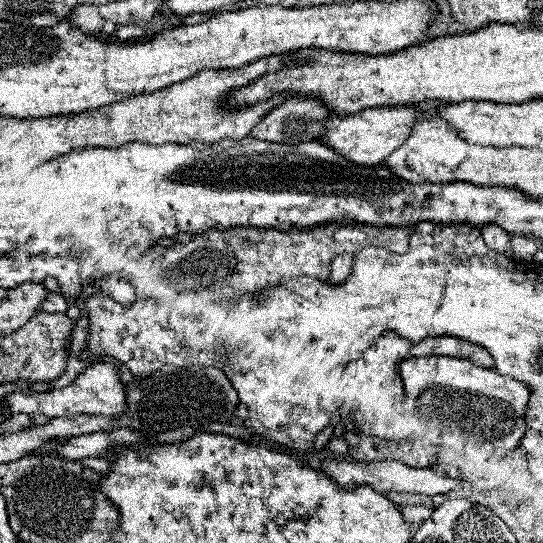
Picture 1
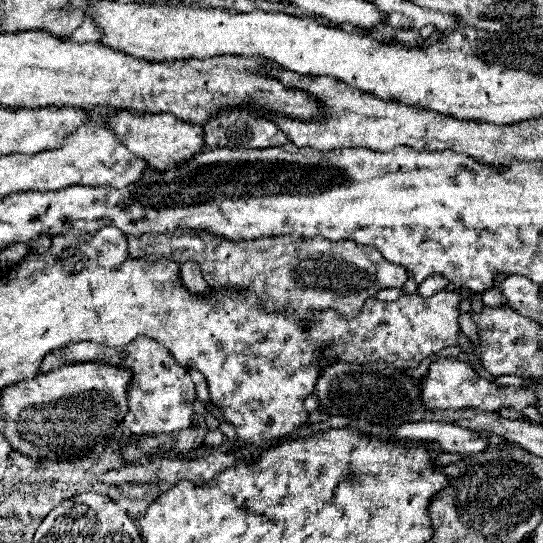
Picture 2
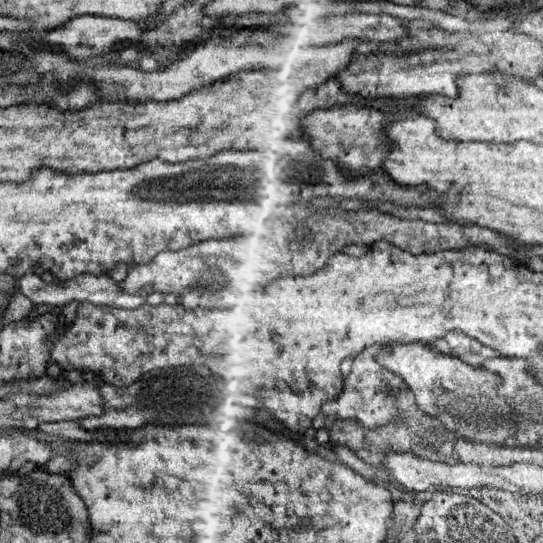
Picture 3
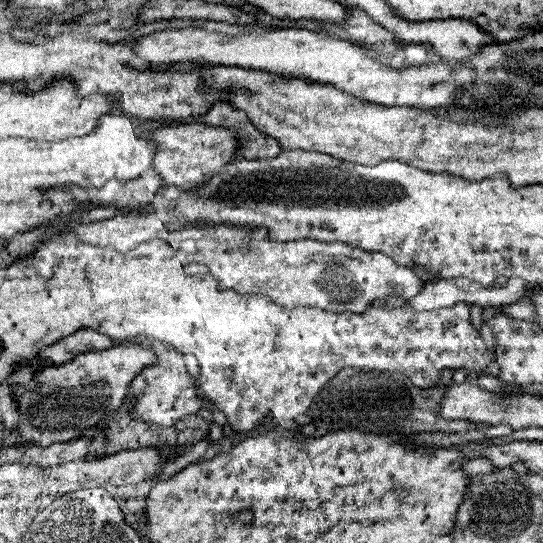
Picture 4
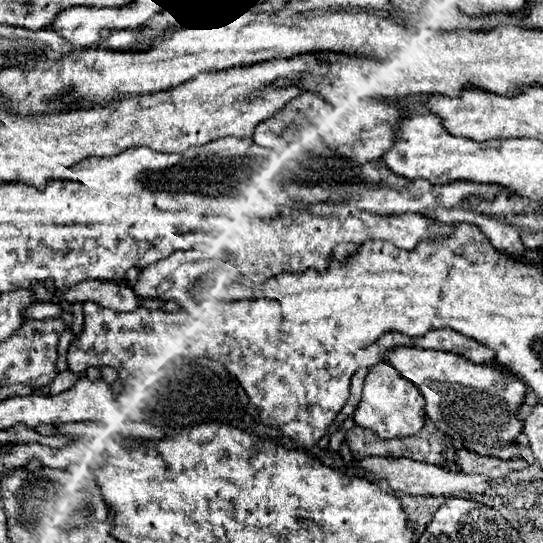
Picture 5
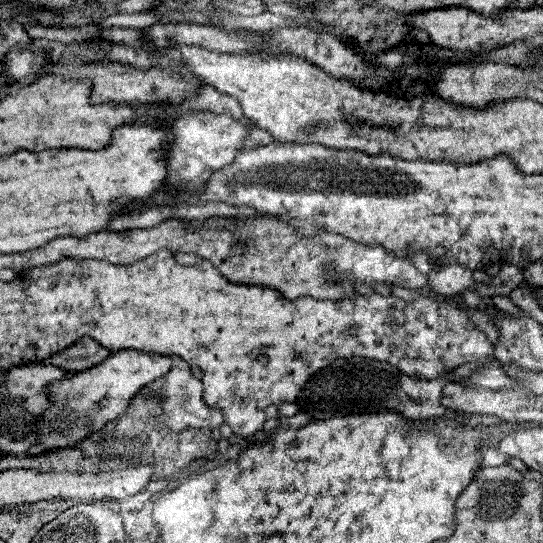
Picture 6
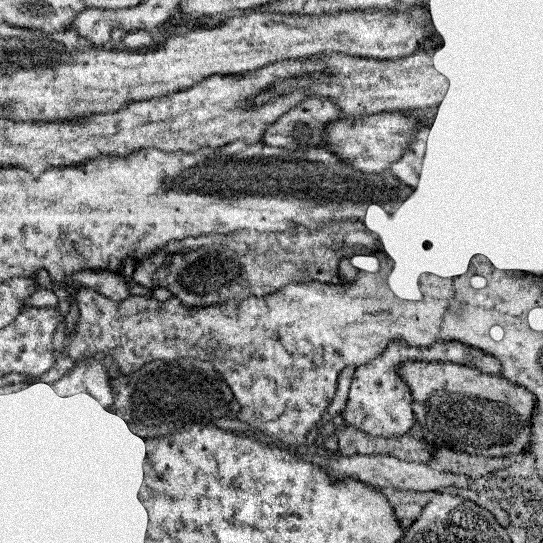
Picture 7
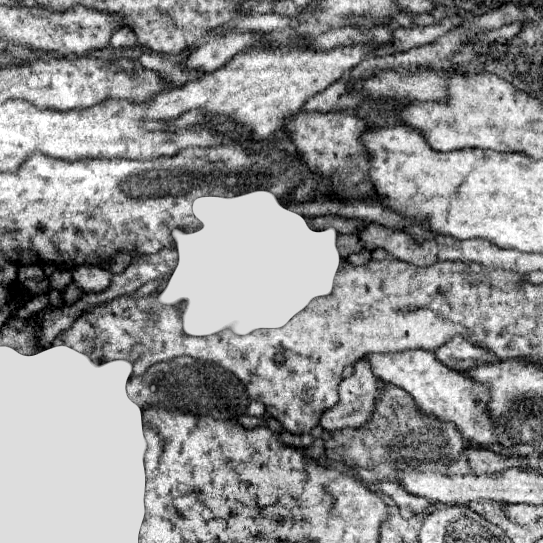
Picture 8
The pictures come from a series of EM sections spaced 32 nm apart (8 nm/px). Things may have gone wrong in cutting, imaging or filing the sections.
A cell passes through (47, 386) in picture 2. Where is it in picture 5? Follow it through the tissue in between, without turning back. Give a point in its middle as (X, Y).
(478, 404)

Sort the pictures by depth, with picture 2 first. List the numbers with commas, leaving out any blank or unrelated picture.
2, 1, 7, 5, 4, 3, 6, 8

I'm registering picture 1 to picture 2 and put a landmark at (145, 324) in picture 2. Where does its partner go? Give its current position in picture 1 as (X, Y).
(389, 318)

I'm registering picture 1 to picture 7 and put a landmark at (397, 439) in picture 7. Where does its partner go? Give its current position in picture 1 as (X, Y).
(407, 443)

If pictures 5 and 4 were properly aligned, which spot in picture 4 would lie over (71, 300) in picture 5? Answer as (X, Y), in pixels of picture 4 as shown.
(481, 300)

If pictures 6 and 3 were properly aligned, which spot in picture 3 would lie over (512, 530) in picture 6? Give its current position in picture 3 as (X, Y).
(29, 538)

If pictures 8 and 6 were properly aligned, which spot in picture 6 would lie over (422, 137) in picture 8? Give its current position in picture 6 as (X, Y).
(120, 137)

